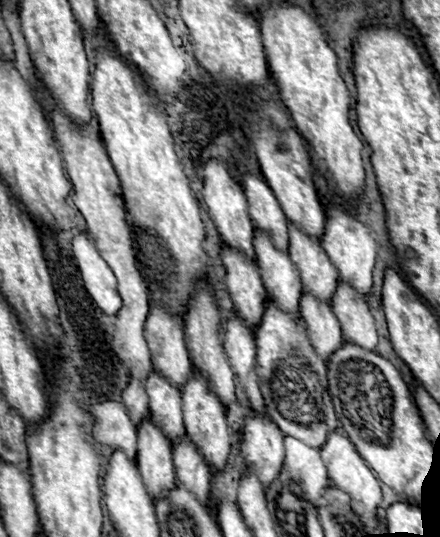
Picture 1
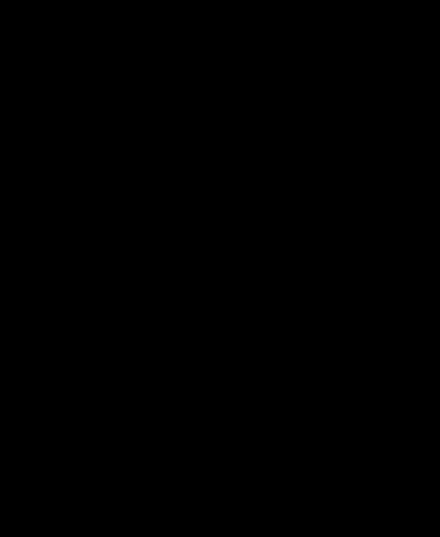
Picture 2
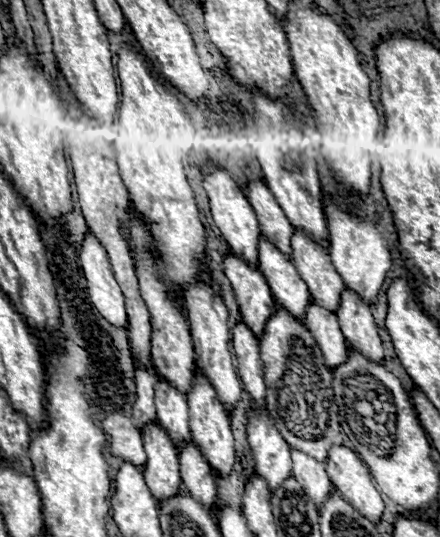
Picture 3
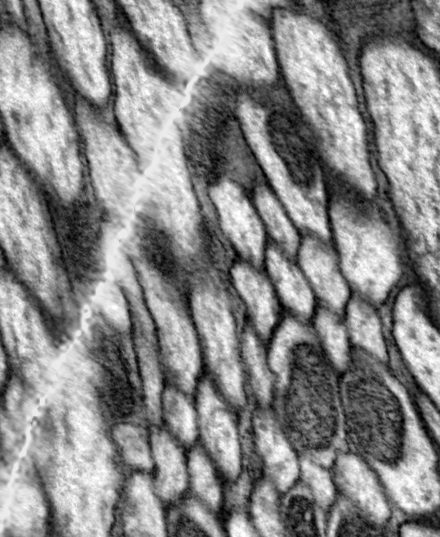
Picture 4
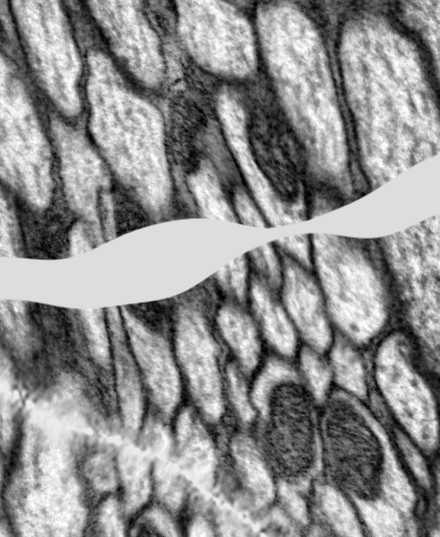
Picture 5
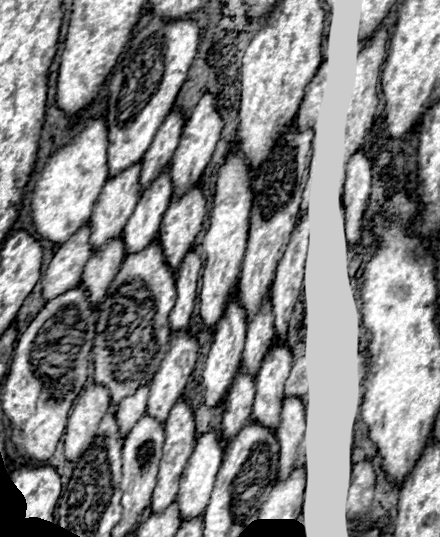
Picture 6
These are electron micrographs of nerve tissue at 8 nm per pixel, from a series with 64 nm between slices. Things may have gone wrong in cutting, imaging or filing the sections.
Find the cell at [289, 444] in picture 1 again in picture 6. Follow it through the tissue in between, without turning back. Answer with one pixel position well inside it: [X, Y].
[133, 407]

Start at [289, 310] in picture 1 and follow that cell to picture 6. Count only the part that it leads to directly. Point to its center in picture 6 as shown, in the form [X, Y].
[144, 224]

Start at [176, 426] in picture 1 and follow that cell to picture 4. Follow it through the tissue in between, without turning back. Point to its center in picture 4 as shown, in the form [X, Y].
[179, 417]

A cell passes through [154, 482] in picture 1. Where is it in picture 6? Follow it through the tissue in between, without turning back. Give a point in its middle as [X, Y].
[277, 364]

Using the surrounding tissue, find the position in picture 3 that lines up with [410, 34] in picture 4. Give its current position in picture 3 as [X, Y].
[424, 27]

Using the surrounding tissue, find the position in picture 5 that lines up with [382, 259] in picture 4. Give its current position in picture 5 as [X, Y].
[366, 305]

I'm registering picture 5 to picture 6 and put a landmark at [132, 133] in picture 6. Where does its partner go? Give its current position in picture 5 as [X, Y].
[282, 205]

